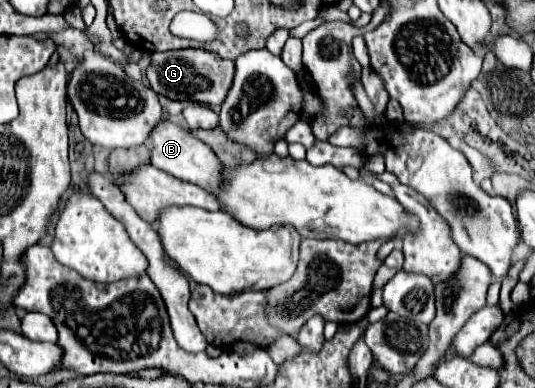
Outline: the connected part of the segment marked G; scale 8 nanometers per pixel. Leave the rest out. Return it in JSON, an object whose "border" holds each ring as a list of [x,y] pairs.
{"border":[[[201,48],[153,52],[151,66],[147,68],[147,80],[151,90],[171,100],[191,100],[209,106],[221,106],[235,74],[235,64],[231,60],[219,58],[215,52]]]}

